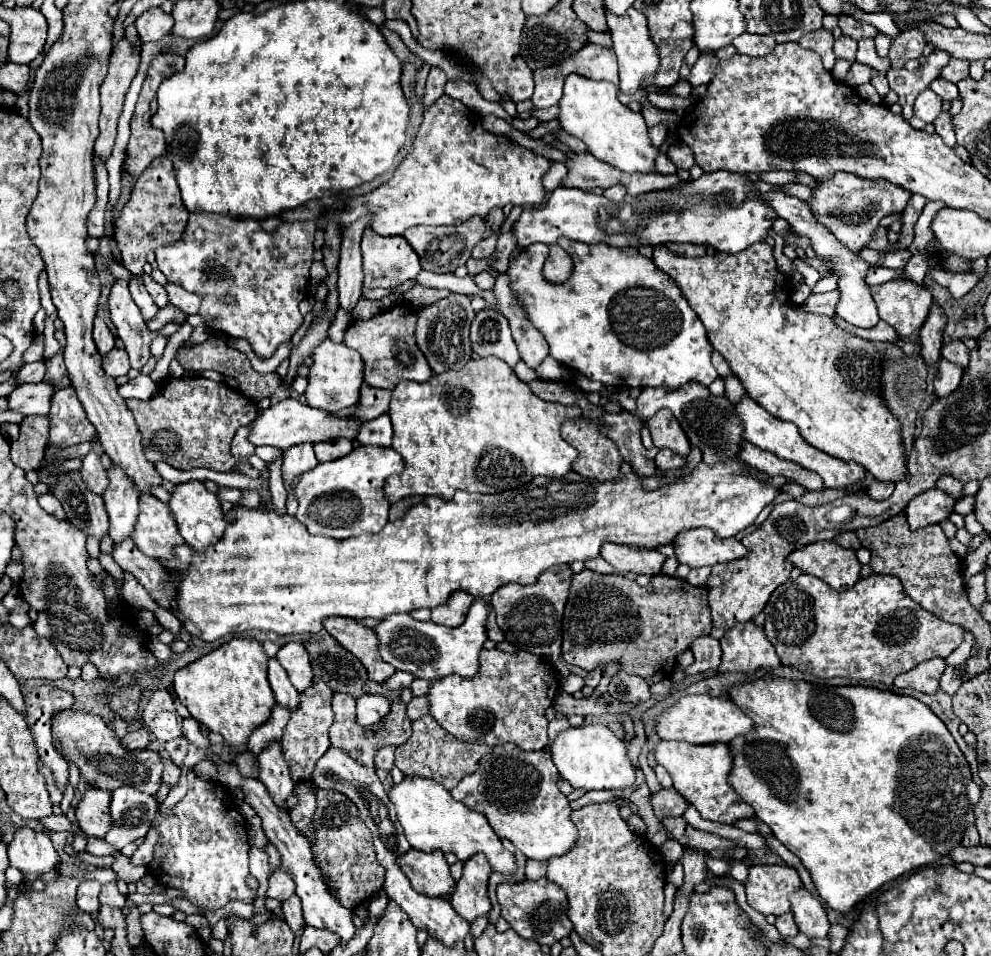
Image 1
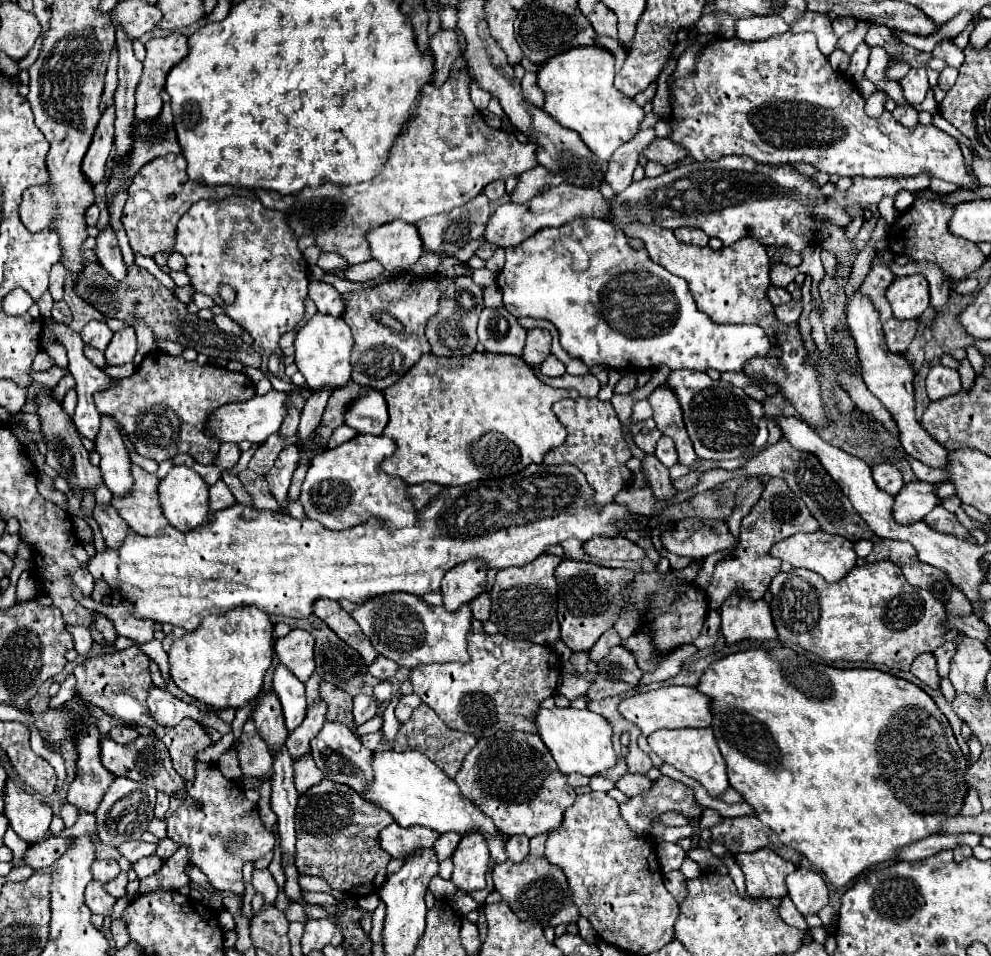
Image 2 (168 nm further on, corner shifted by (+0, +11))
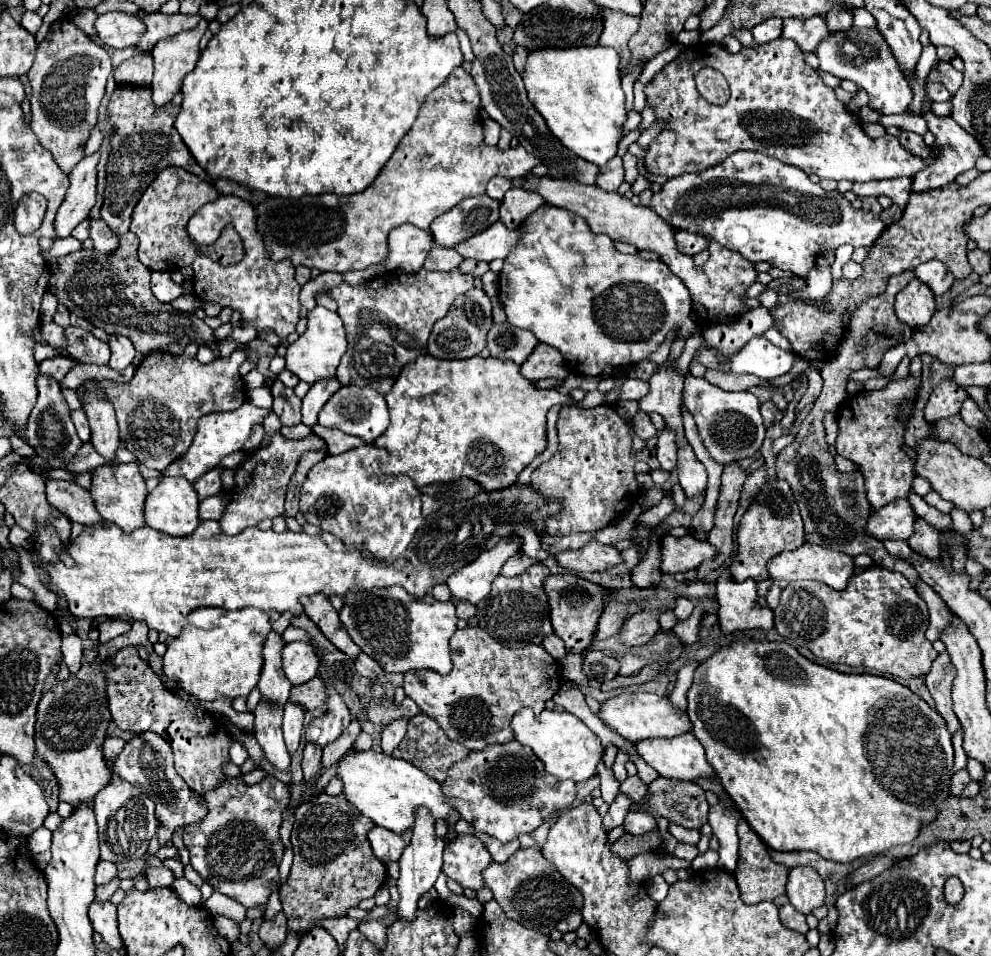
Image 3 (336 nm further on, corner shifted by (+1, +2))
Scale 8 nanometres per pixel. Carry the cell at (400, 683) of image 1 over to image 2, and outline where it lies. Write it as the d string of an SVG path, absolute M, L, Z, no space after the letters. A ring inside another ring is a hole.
M377 656L375 662L367 666L369 674L373 674L373 676L379 678L379 680L389 680L389 678L393 678L395 672L397 672L397 668L399 668L399 666L397 666L393 660L385 658L385 656Z

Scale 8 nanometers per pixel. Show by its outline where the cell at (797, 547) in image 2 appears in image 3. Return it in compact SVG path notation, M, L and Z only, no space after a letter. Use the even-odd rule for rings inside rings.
M804 543L802 547L794 551L784 551L778 553L768 561L768 571L774 579L784 579L784 581L798 581L798 579L814 579L820 583L826 583L828 587L842 591L848 583L848 579L854 573L854 559L850 555L844 555L840 551L832 551L814 543Z

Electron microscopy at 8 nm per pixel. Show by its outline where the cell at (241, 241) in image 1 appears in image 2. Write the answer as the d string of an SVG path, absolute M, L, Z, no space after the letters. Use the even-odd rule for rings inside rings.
M229 196L225 200L199 200L193 204L179 220L175 252L187 258L187 274L191 276L191 286L197 292L209 294L217 306L225 308L225 314L241 324L253 338L253 344L261 350L275 352L279 348L279 338L293 330L303 318L303 302L307 298L307 262L297 248L297 238L287 226L281 212L265 208L257 198ZM227 284L235 290L237 298L225 304L219 296L219 288Z

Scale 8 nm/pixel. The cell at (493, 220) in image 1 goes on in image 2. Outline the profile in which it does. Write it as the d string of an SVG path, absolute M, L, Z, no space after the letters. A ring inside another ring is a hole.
M489 182L489 186L485 186L483 192L489 200L497 200L505 194L505 182Z

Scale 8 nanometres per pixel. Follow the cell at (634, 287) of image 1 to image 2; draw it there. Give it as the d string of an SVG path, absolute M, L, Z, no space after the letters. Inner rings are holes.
M578 217L563 226L539 230L505 252L507 262L499 272L499 288L503 292L505 308L515 318L529 316L549 320L557 328L559 342L565 352L587 366L601 364L623 374L651 370L659 364L673 370L689 368L703 372L707 368L715 368L719 372L739 372L745 362L755 356L765 358L771 350L771 342L761 326L721 326L707 314L699 312L687 282L653 262L647 250L633 250L627 244L625 234L615 230L607 220Z

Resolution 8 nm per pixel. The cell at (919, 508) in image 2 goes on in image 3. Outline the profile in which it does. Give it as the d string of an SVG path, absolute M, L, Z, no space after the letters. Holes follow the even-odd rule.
M896 499L882 507L880 511L872 511L868 519L868 533L876 539L910 539L914 535L916 513L908 499Z

